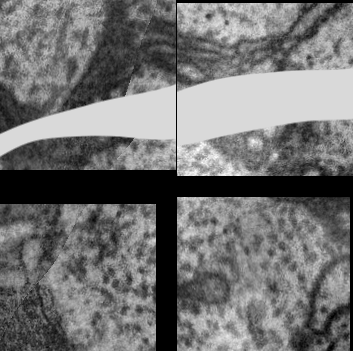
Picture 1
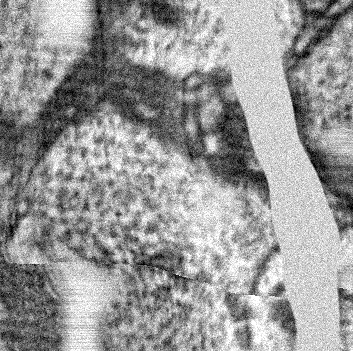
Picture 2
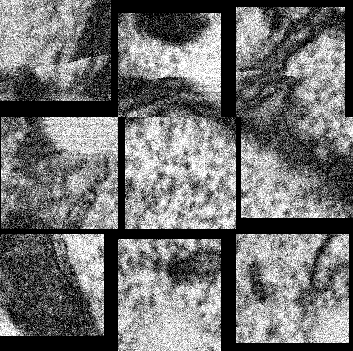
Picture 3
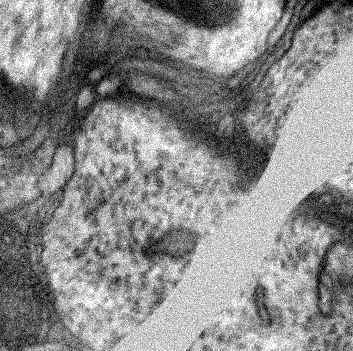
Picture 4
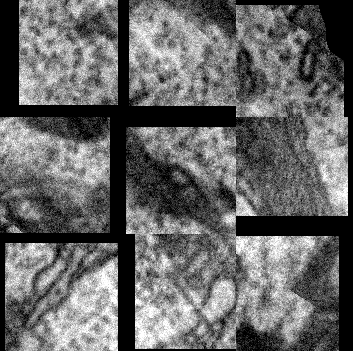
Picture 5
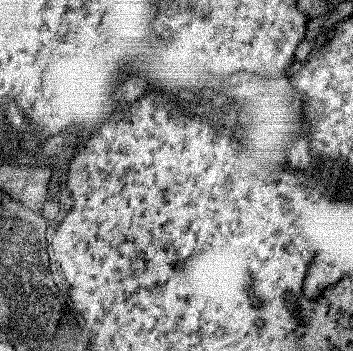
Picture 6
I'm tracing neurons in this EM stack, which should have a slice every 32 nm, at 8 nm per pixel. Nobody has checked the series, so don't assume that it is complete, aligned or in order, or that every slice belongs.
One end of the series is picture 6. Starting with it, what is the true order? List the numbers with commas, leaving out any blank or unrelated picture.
6, 2, 1, 3, 4, 5

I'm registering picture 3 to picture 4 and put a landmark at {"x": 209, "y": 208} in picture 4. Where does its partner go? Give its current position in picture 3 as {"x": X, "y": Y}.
{"x": 257, "y": 208}

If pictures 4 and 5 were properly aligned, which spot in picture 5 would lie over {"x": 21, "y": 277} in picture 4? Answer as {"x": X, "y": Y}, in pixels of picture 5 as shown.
{"x": 289, "y": 169}

